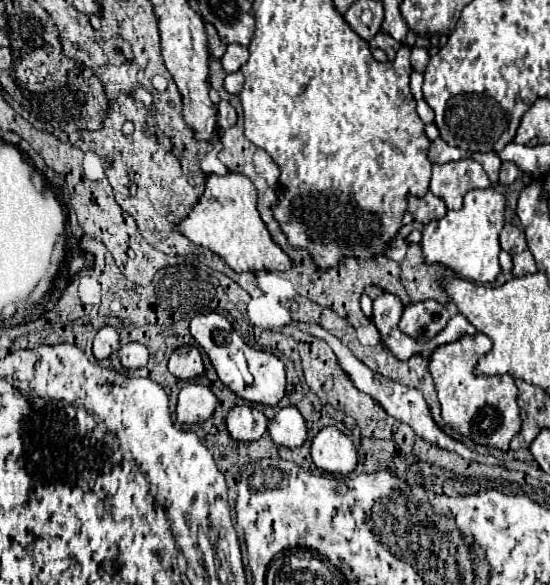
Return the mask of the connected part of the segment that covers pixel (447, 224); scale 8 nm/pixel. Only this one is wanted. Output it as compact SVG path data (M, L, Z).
M493 188L467 192L461 210L449 210L445 218L433 220L423 228L421 248L425 264L443 264L457 276L477 284L495 282L495 278L501 272L497 254L501 252L499 232L505 224L503 214L505 214L505 198Z

